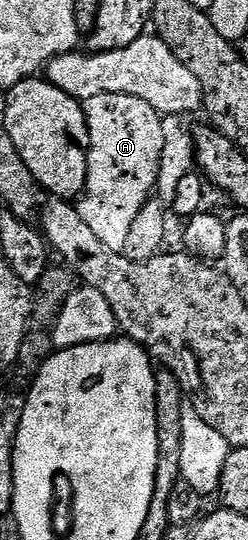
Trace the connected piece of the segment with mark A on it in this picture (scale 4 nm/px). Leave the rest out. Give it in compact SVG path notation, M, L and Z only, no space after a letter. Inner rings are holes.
M104 94L103 96L91 96L84 99L85 123L89 129L87 160L87 180L85 192L80 195L76 208L87 220L91 232L107 244L107 248L124 251L127 244L127 236L131 232L131 223L135 216L139 216L139 208L143 208L150 201L157 185L159 176L159 160L163 156L163 124L162 115L158 114L147 100L139 100L135 96L123 96L122 94Z

